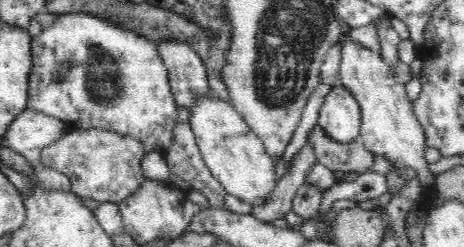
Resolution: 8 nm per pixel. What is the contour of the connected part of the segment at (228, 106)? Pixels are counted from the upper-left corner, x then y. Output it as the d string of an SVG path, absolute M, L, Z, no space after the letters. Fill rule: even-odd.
M204 92L188 106L188 124L204 162L230 195L250 203L262 204L275 190L275 170L261 140L252 132L230 101Z

